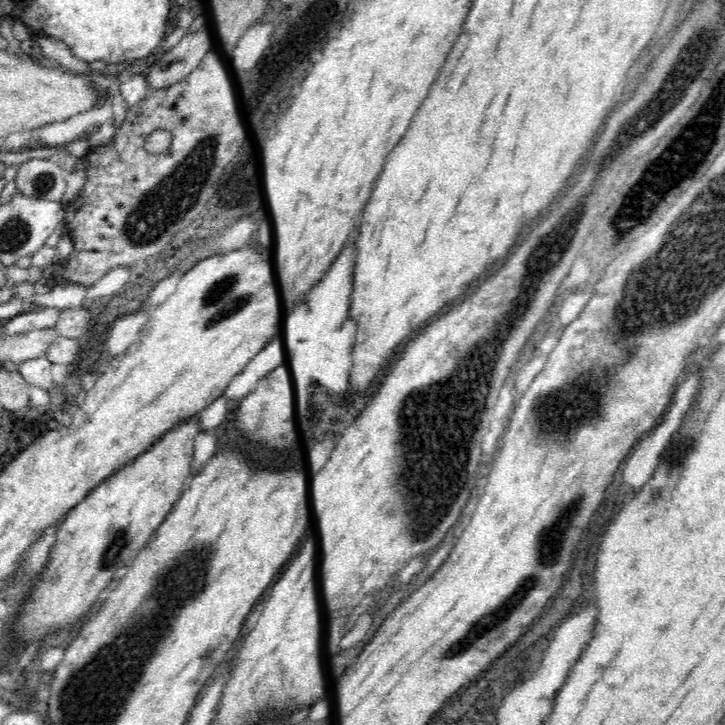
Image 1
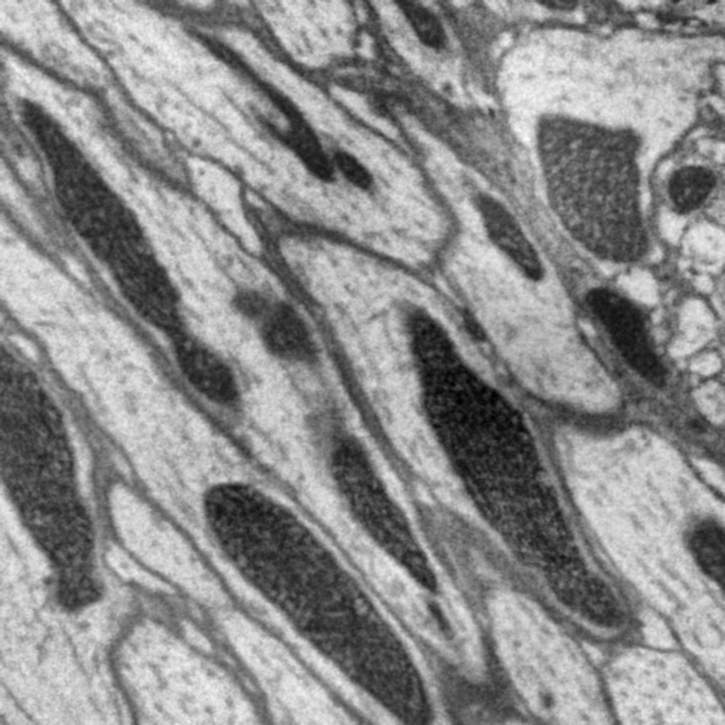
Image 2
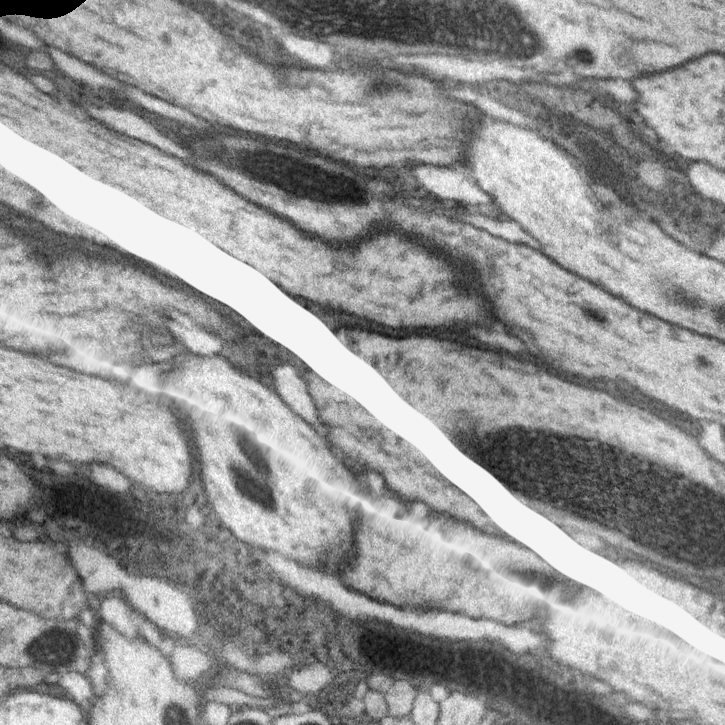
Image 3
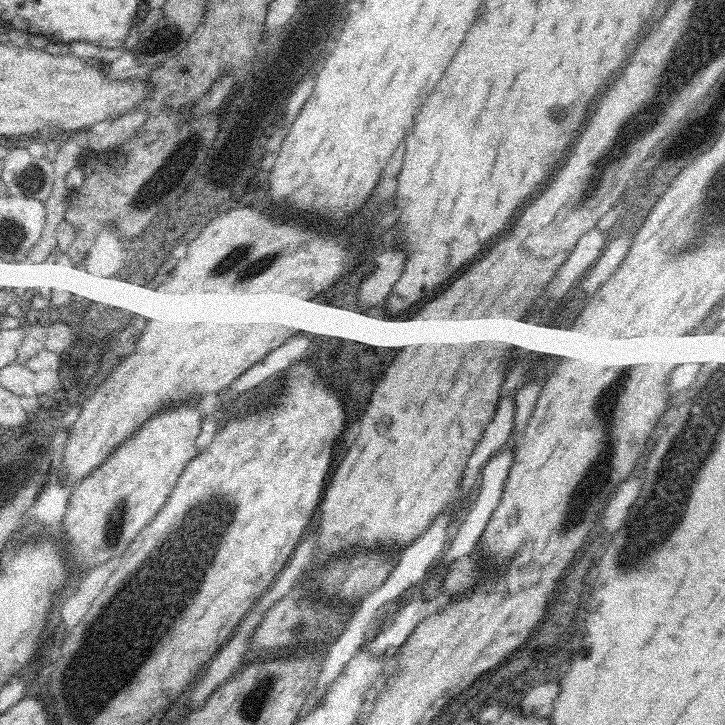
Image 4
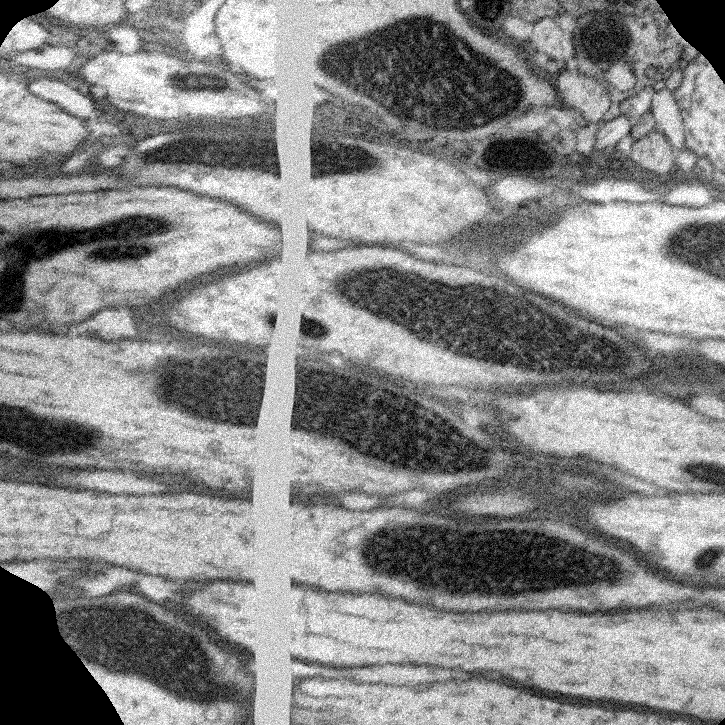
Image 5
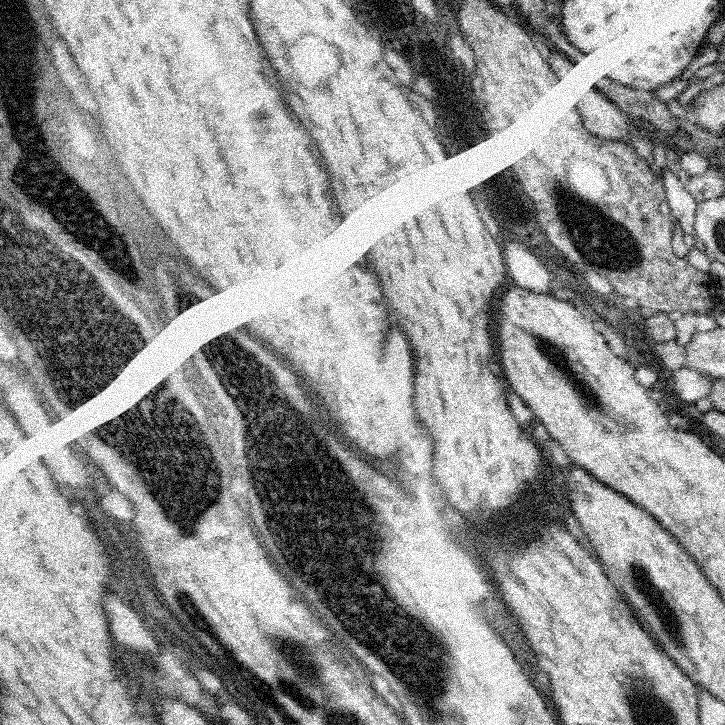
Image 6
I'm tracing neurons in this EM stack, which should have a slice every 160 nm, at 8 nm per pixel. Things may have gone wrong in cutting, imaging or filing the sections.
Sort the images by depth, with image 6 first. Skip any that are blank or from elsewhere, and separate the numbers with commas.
6, 1, 4, 3, 2, 5

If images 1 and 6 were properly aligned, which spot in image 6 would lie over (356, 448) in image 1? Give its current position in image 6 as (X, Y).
(370, 468)

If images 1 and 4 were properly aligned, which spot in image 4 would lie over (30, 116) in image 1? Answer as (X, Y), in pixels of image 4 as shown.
(16, 113)

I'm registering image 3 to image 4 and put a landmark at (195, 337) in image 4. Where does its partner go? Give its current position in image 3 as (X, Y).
(347, 543)

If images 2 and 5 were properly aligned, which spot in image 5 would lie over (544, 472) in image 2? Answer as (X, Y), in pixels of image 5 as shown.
(579, 318)

